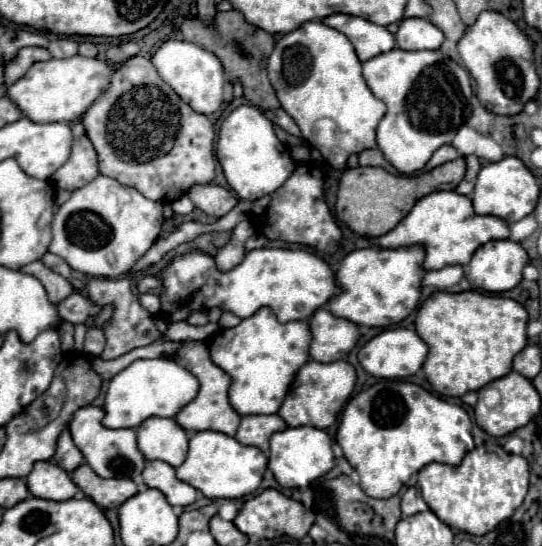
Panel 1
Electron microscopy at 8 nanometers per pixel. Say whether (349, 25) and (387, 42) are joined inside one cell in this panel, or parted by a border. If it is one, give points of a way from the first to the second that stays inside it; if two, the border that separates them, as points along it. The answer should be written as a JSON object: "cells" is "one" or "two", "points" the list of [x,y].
{"cells":"one","points":[[368,29]]}

